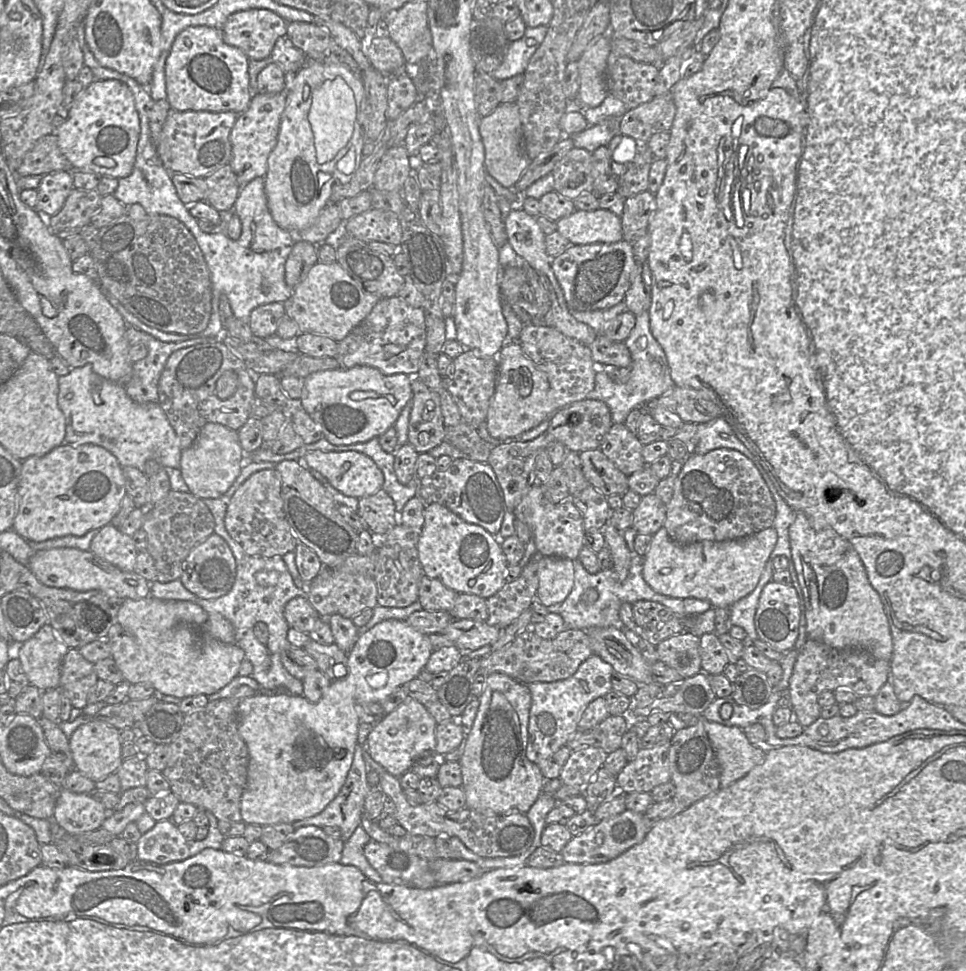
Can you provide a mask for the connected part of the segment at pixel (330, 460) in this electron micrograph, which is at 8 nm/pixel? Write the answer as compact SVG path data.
M310 451L304 459L346 496L360 499L372 495L384 483L384 475L375 462L358 451Z

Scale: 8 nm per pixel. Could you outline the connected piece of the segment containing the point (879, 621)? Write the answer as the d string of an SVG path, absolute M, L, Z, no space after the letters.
M794 510L794 520L789 527L789 540L791 546L792 560L795 565L797 578L802 589L805 601L807 638L823 642L835 648L863 648L869 651L877 659L890 661L893 653L893 641L884 606L880 595L869 582L865 567L852 544L832 528L815 529L810 519L804 513L798 512L796 510Z

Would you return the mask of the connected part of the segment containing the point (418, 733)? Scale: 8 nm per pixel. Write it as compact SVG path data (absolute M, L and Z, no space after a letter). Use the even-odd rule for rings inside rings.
M407 697L394 711L386 714L374 724L365 745L371 758L388 773L400 777L416 766L427 766L438 760L436 753L437 723L426 707L419 701Z

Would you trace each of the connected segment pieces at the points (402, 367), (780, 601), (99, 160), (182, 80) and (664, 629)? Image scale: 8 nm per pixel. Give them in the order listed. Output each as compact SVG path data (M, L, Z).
M398 296L380 298L371 312L337 344L335 359L340 368L352 368L358 365L371 366L385 375L403 373L414 377L419 371L420 360L426 347L424 311L421 307L408 305Z
M769 581L761 592L754 620L759 639L779 652L791 650L800 622L799 600L793 585Z
M94 79L84 87L79 98L68 109L67 118L55 132L59 148L73 170L94 172L117 179L129 176L133 170L139 134L140 123L133 94L125 83L116 79Z
M191 26L179 33L165 64L166 100L179 111L234 112L246 110L251 100L248 58L223 41L219 29Z
M649 600L633 604L636 635L656 646L663 640L685 631L679 616L670 608Z

